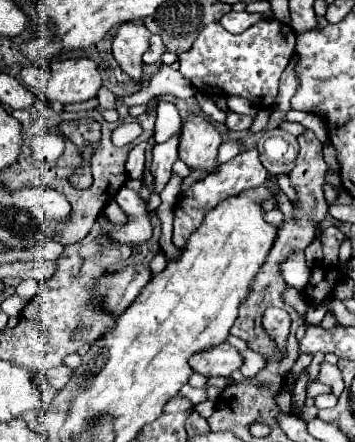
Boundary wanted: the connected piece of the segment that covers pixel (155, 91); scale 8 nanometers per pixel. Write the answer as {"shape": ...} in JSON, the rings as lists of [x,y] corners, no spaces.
{"shape":[[[163,65],[159,69],[159,73],[151,79],[149,87],[137,91],[131,97],[117,99],[115,107],[119,107],[119,105],[127,105],[127,107],[131,107],[131,105],[143,105],[143,103],[151,101],[155,95],[173,95],[173,97],[187,99],[187,97],[195,95],[195,87],[179,71],[171,69],[169,65]]]}

